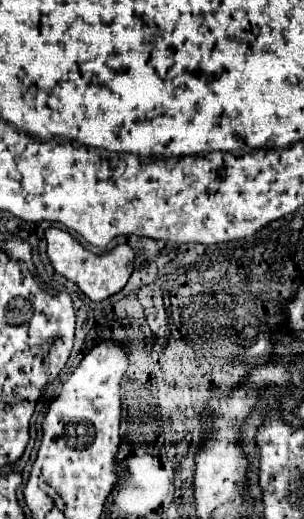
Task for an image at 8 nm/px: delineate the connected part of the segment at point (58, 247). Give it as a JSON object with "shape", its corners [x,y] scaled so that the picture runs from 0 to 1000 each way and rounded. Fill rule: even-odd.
{"shape":[[[164,437],[145,445],[145,457],[158,464],[158,495],[171,503],[178,522],[211,530],[217,538],[243,541],[263,553],[263,561],[303,580],[342,580],[342,576],[368,572],[375,565],[388,565],[421,545],[421,538],[441,522],[441,484],[421,472],[388,472],[362,487],[316,491],[316,487],[276,480],[224,445]]]}

